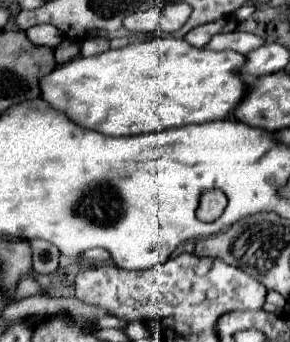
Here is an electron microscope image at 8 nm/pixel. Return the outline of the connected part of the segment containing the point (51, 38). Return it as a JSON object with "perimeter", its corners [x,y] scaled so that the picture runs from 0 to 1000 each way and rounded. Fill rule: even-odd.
{"perimeter":[[[179,70],[110,76],[103,88],[90,88],[90,99],[110,117],[110,129],[131,129],[131,135],[193,140],[214,123],[214,94],[193,76],[179,76]]]}

